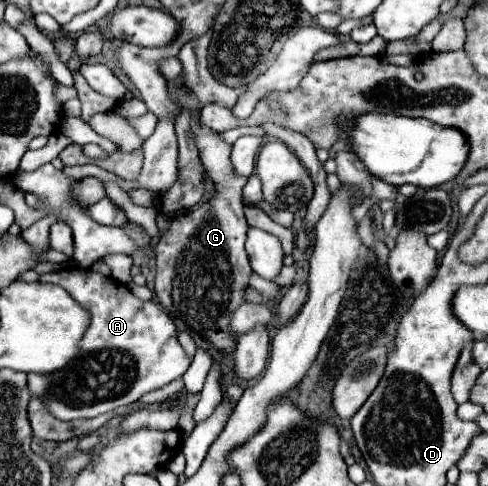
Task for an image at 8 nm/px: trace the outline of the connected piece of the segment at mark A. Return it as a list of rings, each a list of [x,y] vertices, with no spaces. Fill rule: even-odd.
[[[60,269],[54,273],[40,275],[42,283],[54,283],[64,287],[78,303],[82,303],[92,313],[92,323],[82,337],[82,351],[78,357],[74,357],[62,371],[56,371],[54,375],[34,375],[28,373],[28,387],[34,397],[42,397],[48,411],[58,419],[90,419],[98,417],[106,411],[112,411],[122,405],[130,405],[138,401],[144,393],[164,387],[166,383],[174,381],[176,377],[182,377],[186,369],[190,367],[192,359],[186,355],[182,345],[178,343],[176,325],[170,319],[170,315],[156,305],[154,301],[140,301],[130,293],[128,287],[122,283],[116,283],[110,277],[104,277],[92,269]]]

